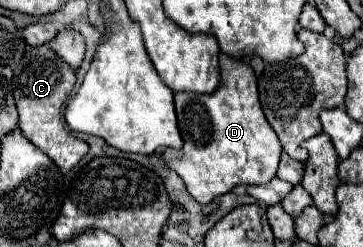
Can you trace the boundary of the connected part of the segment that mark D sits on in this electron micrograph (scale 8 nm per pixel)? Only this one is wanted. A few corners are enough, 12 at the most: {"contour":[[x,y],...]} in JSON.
{"contour":[[220,54],[212,94],[176,92],[164,162],[202,204],[276,176],[254,70]]}

